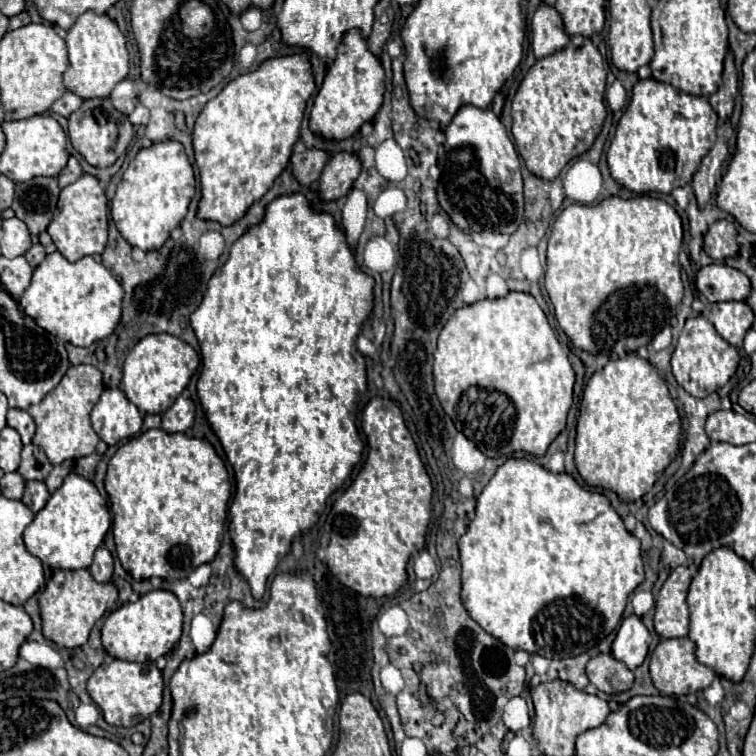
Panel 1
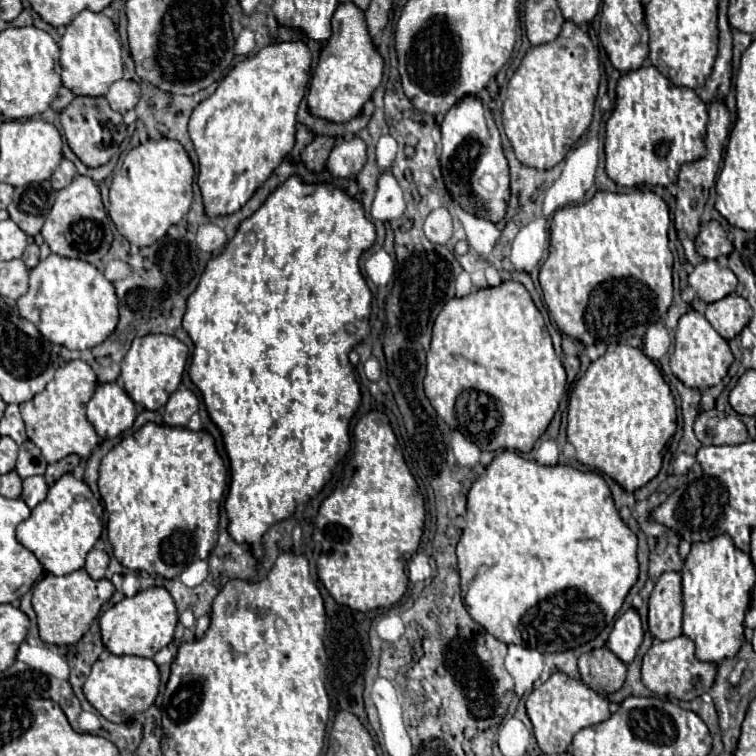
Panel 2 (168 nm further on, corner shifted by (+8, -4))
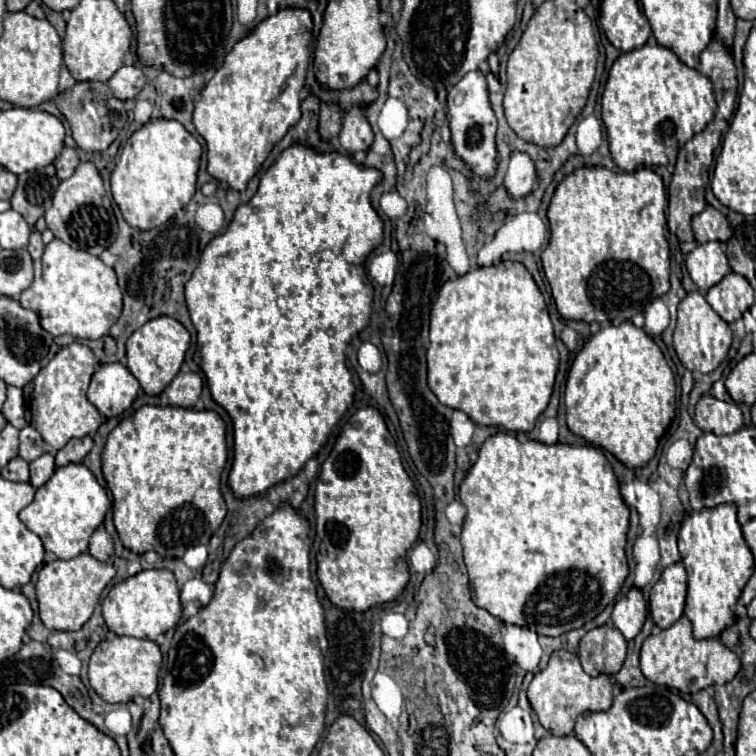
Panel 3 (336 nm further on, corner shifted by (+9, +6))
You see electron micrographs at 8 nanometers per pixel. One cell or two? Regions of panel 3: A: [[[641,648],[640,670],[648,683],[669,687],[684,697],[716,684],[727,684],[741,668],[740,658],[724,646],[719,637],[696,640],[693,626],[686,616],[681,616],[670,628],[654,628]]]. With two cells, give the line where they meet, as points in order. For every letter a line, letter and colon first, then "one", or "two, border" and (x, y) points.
A: one

